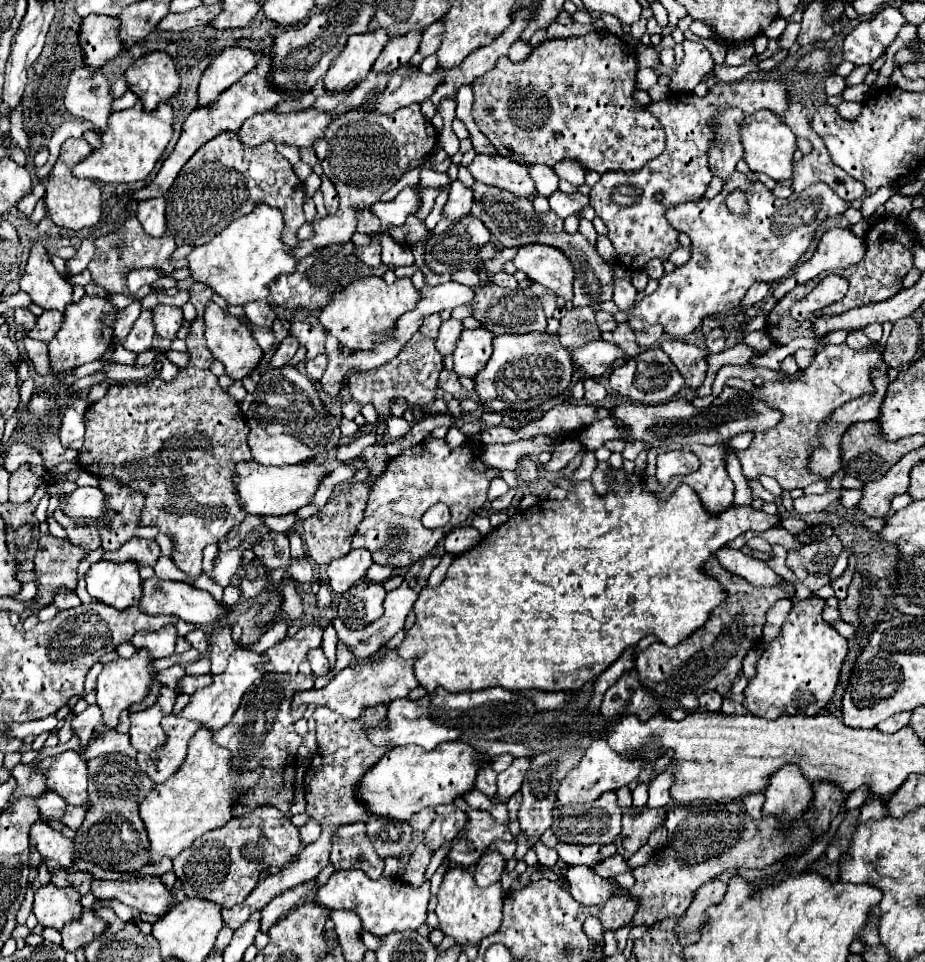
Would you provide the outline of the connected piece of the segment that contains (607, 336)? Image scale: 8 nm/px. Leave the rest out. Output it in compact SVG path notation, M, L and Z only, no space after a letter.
M620 324L616 330L612 330L612 332L604 332L602 334L602 338L606 340L606 342L612 342L612 344L616 344L618 348L622 348L624 350L624 354L626 354L626 358L636 358L638 354L642 354L642 352L646 352L646 348L642 348L638 342L636 342L636 332L630 328L630 324Z

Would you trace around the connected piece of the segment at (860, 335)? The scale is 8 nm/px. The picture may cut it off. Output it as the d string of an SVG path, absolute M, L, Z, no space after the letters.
M852 330L852 332L848 334L848 338L846 338L846 344L854 350L860 350L860 348L870 346L872 341L868 340L868 338L864 336L864 332L862 332L862 330Z

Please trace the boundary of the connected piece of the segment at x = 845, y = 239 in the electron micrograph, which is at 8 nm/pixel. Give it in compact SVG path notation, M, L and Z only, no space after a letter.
M830 228L822 234L814 256L810 260L806 260L802 266L798 266L796 272L788 280L780 282L772 294L774 294L774 298L780 300L784 294L788 294L798 284L804 284L822 272L858 264L862 260L862 256L864 256L862 238L854 236L850 228Z

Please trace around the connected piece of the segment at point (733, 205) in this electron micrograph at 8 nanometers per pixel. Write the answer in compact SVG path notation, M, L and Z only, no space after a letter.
M732 190L728 196L726 196L726 206L732 214L738 214L738 216L744 216L748 214L748 204L746 204L746 194L742 190Z

